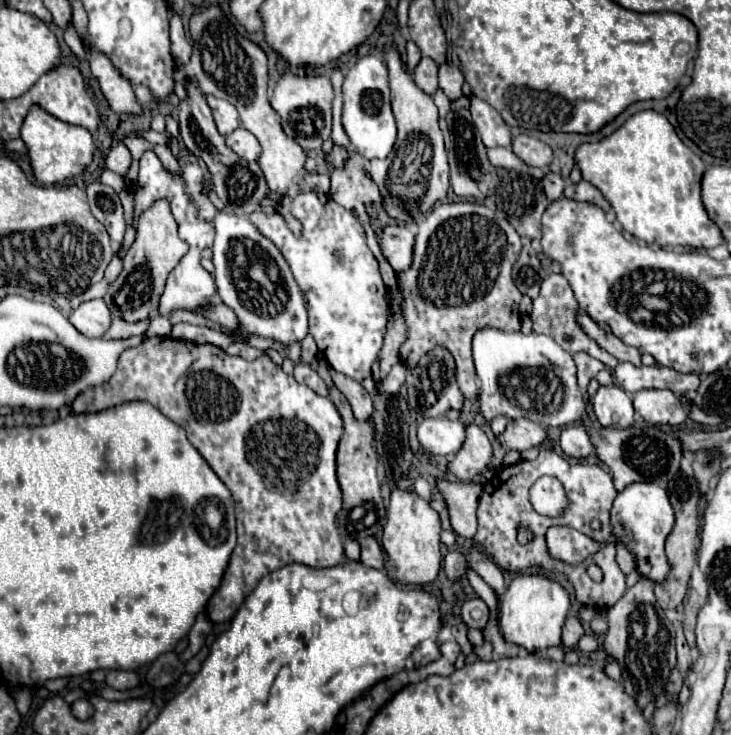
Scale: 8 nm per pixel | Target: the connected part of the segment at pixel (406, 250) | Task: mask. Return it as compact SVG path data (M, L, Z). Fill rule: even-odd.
M386 226L380 234L380 246L390 266L400 272L412 264L412 246L416 234L406 226Z

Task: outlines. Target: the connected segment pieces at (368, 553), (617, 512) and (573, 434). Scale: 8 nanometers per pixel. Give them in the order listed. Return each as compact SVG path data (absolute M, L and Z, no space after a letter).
M364 538L364 540L360 542L360 546L362 546L362 558L360 558L360 562L362 562L364 566L376 568L376 570L384 568L384 558L386 558L386 554L384 554L384 550L380 548L380 544L378 544L374 538Z
M638 482L626 486L614 500L612 508L612 526L618 542L624 542L636 554L638 572L644 578L660 582L668 576L670 566L664 554L664 542L674 526L674 510L668 498L668 492L652 482Z
M584 426L564 428L562 436L560 436L560 446L562 446L564 454L568 454L572 458L586 458L586 456L594 454L592 438Z

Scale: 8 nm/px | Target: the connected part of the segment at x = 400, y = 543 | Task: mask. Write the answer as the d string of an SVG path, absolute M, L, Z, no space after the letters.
M398 484L390 492L390 504L386 514L386 526L382 536L382 546L388 554L388 560L398 568L396 578L404 584L428 584L434 582L440 570L442 554L440 554L440 532L442 522L440 514L430 508L426 500L422 500L412 486L400 488Z

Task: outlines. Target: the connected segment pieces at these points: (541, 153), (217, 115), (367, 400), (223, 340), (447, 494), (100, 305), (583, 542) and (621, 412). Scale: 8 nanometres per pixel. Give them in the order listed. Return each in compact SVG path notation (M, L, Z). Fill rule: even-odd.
M520 134L512 140L512 150L528 166L536 166L536 168L548 168L554 158L554 152L548 144L544 144L538 138L526 136L526 134Z
M206 96L206 102L214 114L214 122L216 122L216 128L222 136L228 136L232 134L240 122L238 122L238 112L234 108L234 104L230 104L228 100L220 100L220 98L214 98L214 96Z
M330 370L330 374L332 374L332 380L334 380L336 388L338 388L338 390L348 398L348 402L352 404L354 416L356 416L358 420L370 418L374 406L372 406L370 394L362 388L362 384L352 382L352 378L344 378L344 374L336 374L336 370Z
M176 324L172 328L172 338L178 340L190 340L196 344L214 344L218 348L226 348L228 344L232 344L232 340L228 336L224 336L222 332L210 330L210 328L200 328L200 326L192 326L192 324Z
M440 478L436 482L438 490L442 492L448 510L450 510L450 522L454 532L460 536L474 540L474 534L478 530L478 520L476 520L476 508L480 500L480 484L474 482L446 482Z
M88 300L88 302L82 302L72 312L70 322L84 336L96 338L110 328L110 310L104 304L104 300Z
M552 526L546 534L546 542L550 554L568 564L580 564L596 550L600 550L598 542L576 536L576 530L562 528L562 526Z
M600 386L592 398L592 408L604 428L630 428L634 424L632 398L620 386Z

